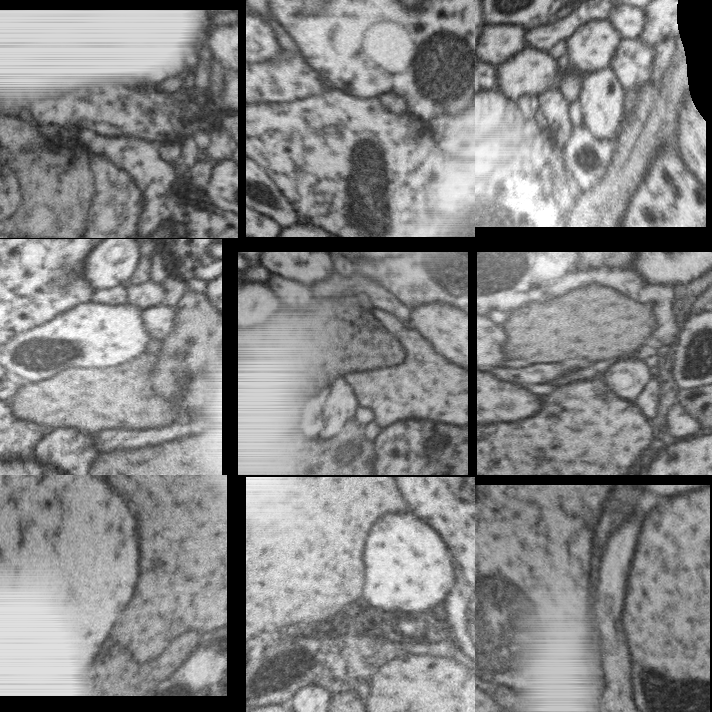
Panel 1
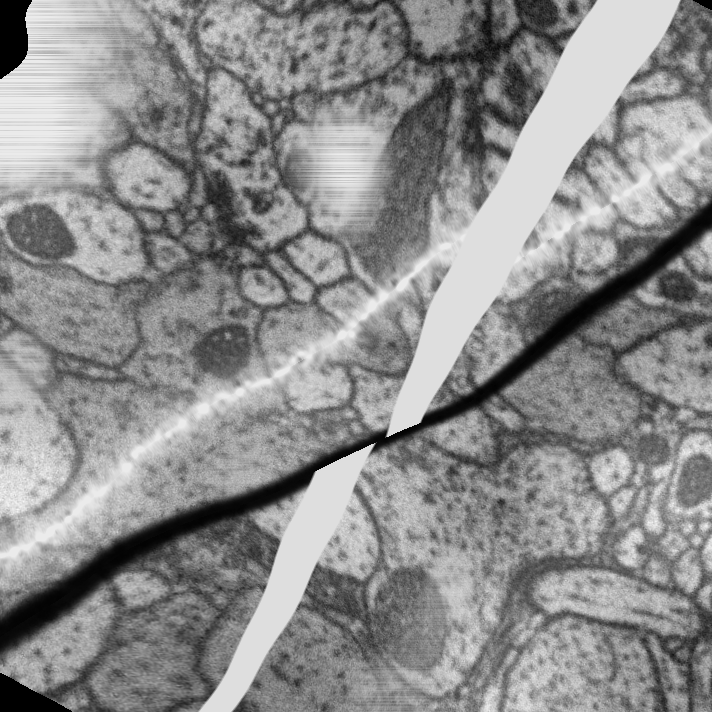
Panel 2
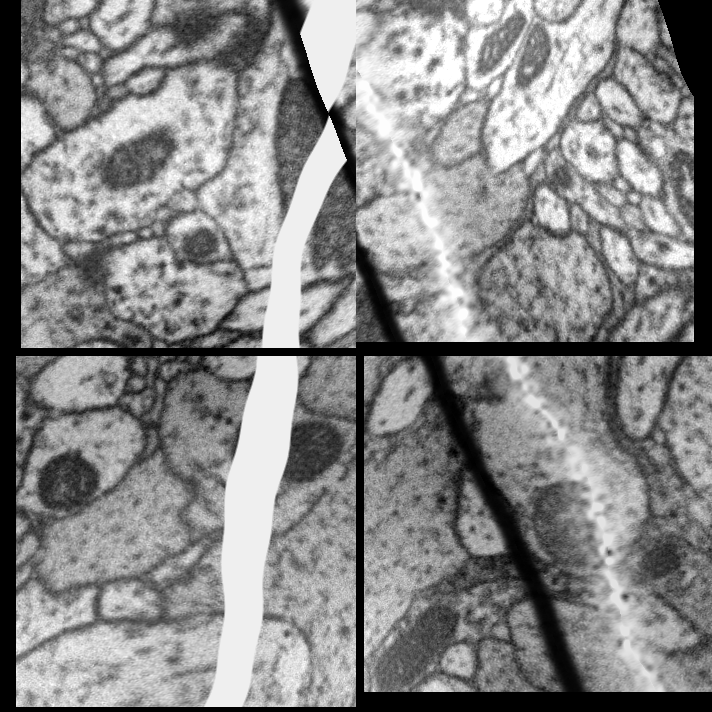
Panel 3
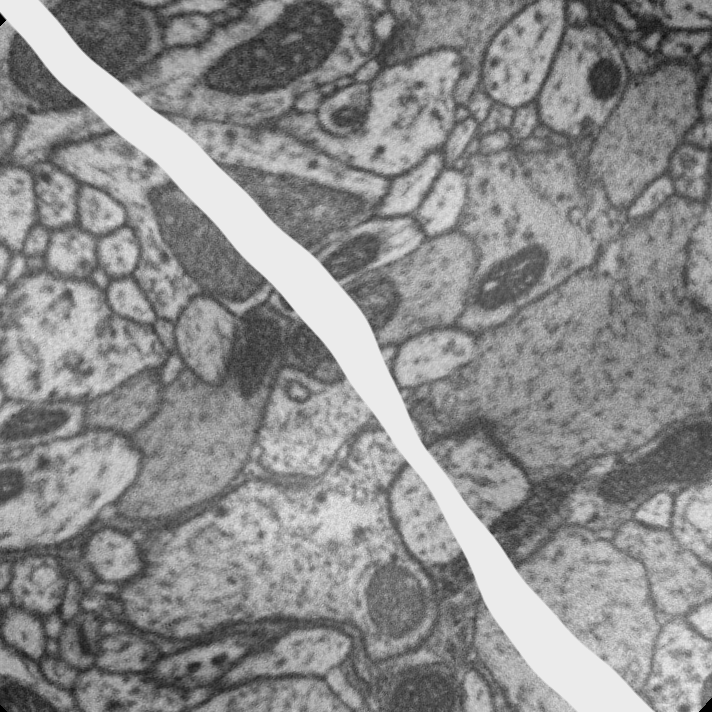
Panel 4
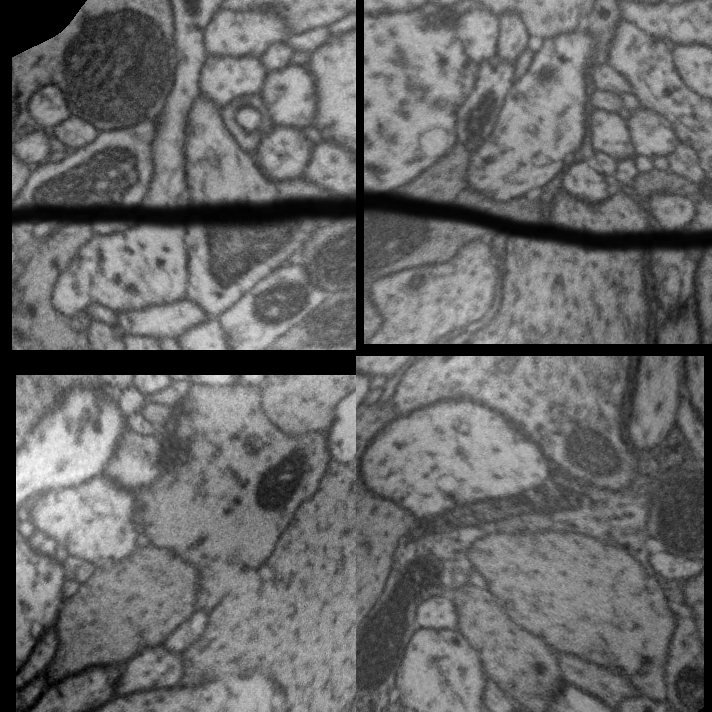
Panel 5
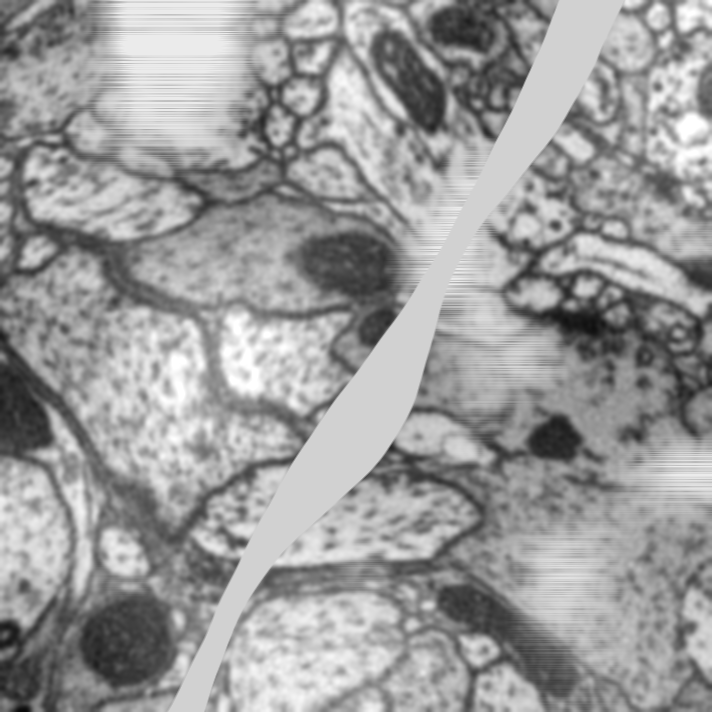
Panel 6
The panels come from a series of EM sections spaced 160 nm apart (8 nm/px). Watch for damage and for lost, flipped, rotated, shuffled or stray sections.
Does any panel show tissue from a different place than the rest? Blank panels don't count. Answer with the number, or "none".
none

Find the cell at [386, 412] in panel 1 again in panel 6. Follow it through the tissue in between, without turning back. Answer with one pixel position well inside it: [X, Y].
[294, 359]

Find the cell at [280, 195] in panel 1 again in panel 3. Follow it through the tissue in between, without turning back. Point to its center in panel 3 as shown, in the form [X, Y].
[195, 237]

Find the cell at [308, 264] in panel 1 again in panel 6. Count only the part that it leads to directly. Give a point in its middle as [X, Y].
[634, 268]

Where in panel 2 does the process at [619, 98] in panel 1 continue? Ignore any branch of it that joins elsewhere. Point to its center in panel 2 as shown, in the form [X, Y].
[705, 250]

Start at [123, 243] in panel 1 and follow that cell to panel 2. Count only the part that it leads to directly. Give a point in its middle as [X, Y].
[140, 175]

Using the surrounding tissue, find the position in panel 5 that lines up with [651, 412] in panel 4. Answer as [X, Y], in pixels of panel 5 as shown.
[356, 608]

